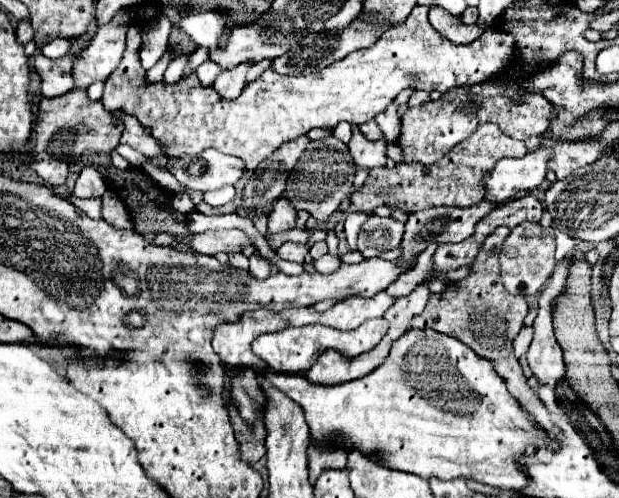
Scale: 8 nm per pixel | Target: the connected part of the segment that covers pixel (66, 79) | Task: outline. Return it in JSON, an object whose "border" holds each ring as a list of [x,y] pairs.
{"border":[[[36,50],[34,68],[42,78],[42,88],[40,88],[42,96],[54,98],[74,88],[74,78],[70,76],[70,64],[74,64],[74,56],[78,56],[78,52],[52,60]]]}

